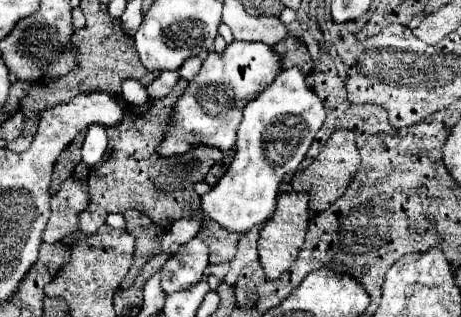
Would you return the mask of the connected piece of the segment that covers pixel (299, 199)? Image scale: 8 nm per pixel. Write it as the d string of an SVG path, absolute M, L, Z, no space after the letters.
M291 191L291 193L281 193L277 199L277 211L273 215L273 219L269 223L263 225L261 229L261 237L257 241L257 249L259 249L259 261L265 269L265 275L269 279L277 279L281 273L285 273L295 257L299 255L303 241L305 241L305 231L309 225L309 195L305 191Z

